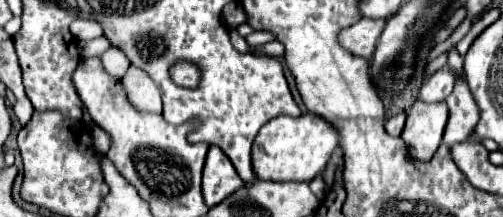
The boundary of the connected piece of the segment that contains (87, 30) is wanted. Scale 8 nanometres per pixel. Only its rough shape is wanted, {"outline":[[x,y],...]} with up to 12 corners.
{"outline":[[74,20],[70,32],[78,40],[102,36],[96,20]]}

